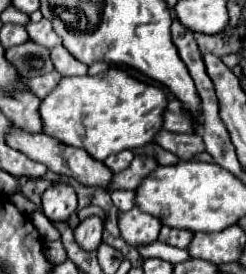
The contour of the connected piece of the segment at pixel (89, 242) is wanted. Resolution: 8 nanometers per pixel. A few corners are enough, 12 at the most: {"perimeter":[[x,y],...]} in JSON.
{"perimeter":[[89,216],[75,228],[75,240],[85,250],[101,244],[103,220]]}

